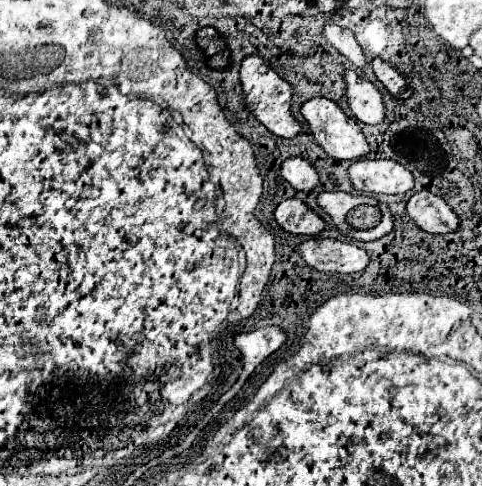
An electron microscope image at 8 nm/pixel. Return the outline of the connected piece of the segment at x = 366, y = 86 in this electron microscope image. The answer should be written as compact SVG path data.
M355 70L343 72L345 80L345 96L347 104L353 112L353 118L363 124L379 124L385 118L385 106L381 100L381 92L367 80L359 78Z

